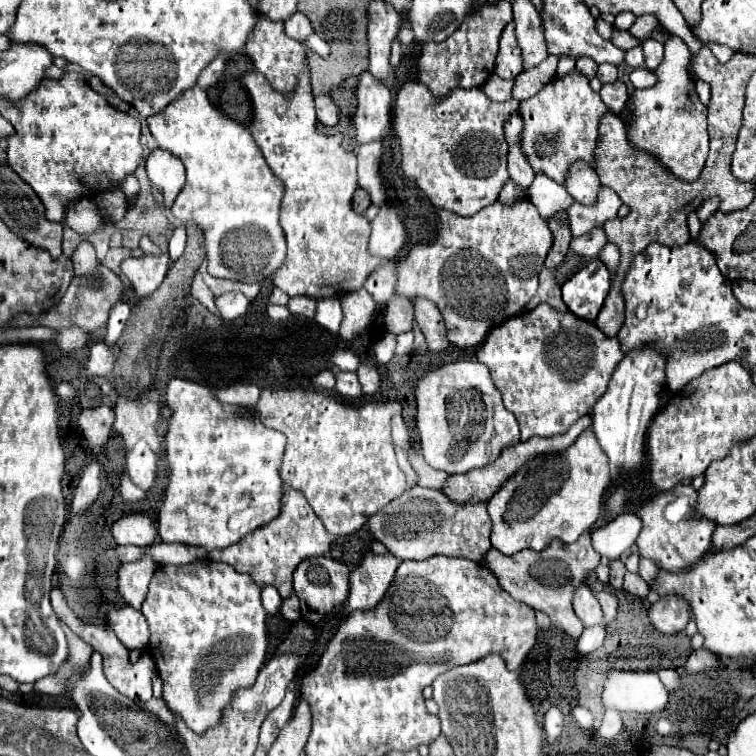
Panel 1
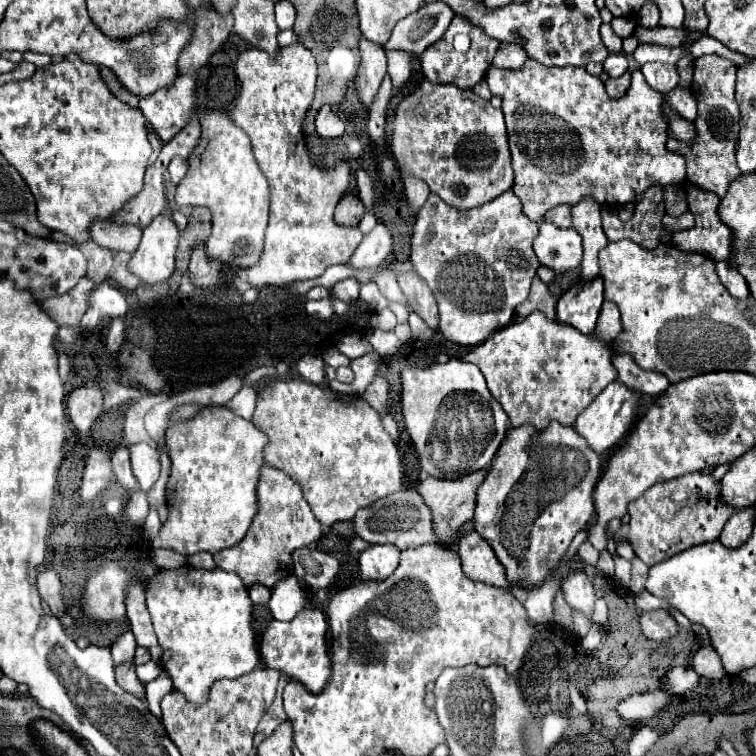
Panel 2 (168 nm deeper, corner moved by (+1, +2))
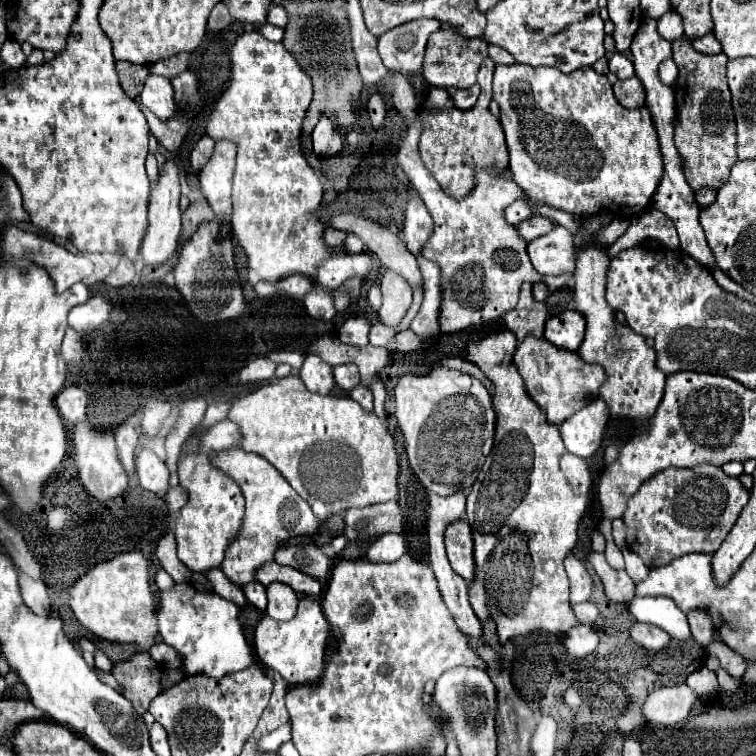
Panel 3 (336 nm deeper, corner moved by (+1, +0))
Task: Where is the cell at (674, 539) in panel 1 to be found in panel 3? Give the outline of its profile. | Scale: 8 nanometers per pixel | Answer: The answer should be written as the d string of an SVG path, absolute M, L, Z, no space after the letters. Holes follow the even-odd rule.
M700 463L694 469L664 469L652 479L644 481L640 489L628 499L628 509L624 511L624 523L626 523L626 545L630 551L634 551L642 561L654 569L660 565L668 565L674 559L688 555L688 553L714 553L726 535L730 533L732 525L736 523L742 507L748 503L750 493L736 477L728 477L720 467L710 463Z

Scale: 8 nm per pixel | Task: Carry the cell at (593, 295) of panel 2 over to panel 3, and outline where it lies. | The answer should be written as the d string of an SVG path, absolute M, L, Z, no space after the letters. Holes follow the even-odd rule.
M564 311L562 315L556 315L546 321L544 339L548 339L548 343L560 349L578 351L584 337L584 329L586 321L578 311Z

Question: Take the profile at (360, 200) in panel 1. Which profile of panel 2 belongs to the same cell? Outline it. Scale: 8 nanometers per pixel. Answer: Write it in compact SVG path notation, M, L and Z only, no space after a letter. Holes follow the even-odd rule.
M344 195L342 201L340 201L338 207L336 207L334 219L336 219L336 223L340 223L340 225L354 227L354 225L358 225L358 221L362 219L364 211L366 211L366 209L364 209L362 201L360 201L356 195Z

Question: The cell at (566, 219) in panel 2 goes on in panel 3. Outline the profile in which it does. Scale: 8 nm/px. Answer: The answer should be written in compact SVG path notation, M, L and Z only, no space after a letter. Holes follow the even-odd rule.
M530 217L526 219L524 223L520 223L516 229L518 229L518 235L524 239L524 241L532 241L540 235L546 235L548 231L552 231L556 225L550 221L550 219L544 219L544 217Z

